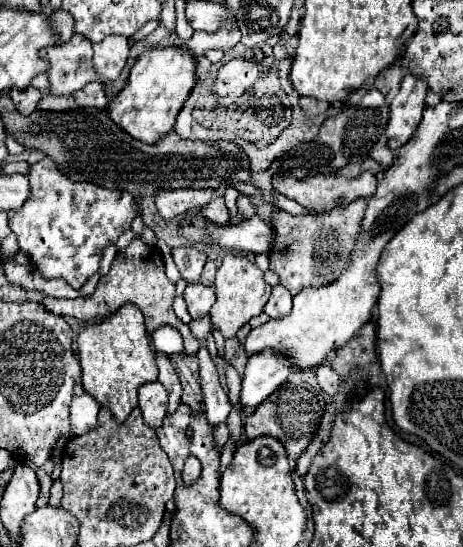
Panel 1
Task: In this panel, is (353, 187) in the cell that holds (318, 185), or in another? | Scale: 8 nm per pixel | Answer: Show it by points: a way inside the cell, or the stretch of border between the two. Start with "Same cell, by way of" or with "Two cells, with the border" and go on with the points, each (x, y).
Same cell, by way of (324, 192)

